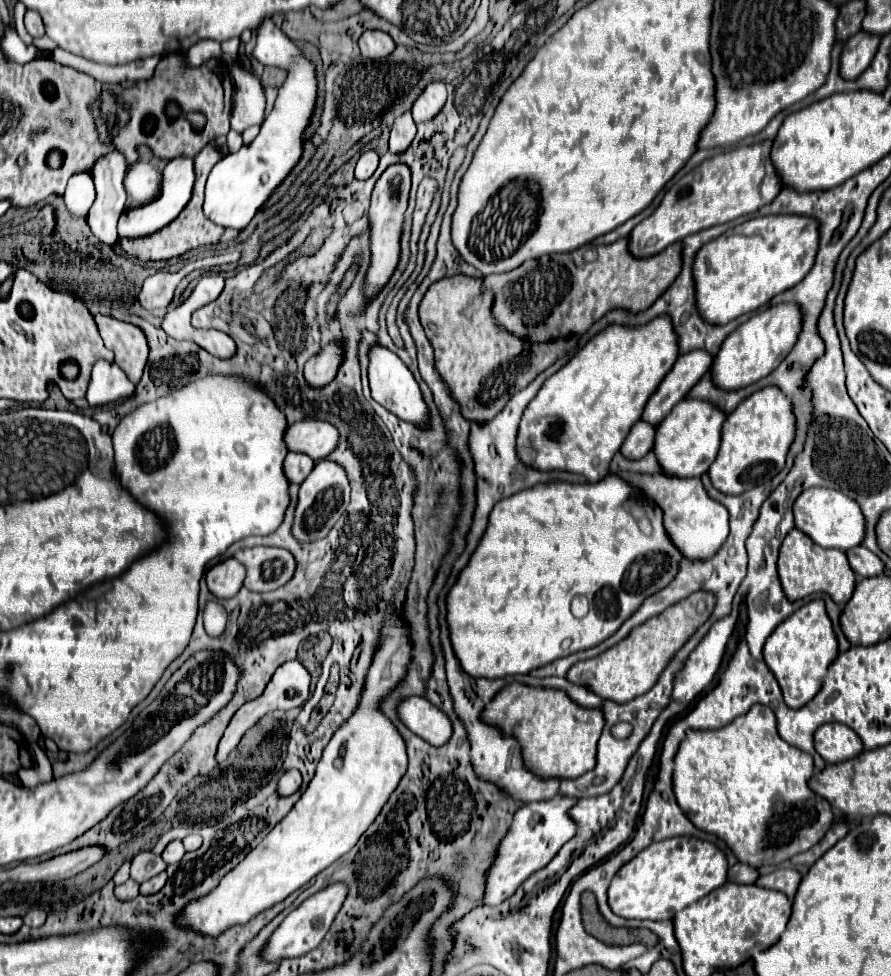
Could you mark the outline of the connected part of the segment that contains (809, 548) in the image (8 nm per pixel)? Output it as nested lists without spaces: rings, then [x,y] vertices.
[[[793,528],[787,538],[781,544],[779,550],[779,578],[781,578],[781,586],[785,596],[795,602],[801,600],[809,594],[817,594],[817,592],[825,592],[829,594],[837,604],[847,604],[847,600],[853,596],[857,578],[855,572],[851,572],[851,566],[847,564],[847,554],[841,550],[827,550],[817,546],[805,532]]]

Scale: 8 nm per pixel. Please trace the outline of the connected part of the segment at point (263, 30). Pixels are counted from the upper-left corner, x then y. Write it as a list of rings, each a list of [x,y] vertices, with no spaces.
[[[271,18],[261,20],[257,28],[257,46],[253,56],[265,64],[283,68],[287,72],[284,84],[278,90],[274,107],[261,125],[257,138],[241,146],[239,152],[226,155],[213,166],[205,188],[205,216],[223,226],[243,230],[253,216],[267,204],[273,192],[285,182],[293,168],[301,162],[305,128],[311,124],[317,102],[317,72],[315,64],[273,24]]]

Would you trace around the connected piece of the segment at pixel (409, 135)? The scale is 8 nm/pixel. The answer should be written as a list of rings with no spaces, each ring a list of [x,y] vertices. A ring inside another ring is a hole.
[[[407,112],[407,114],[399,116],[399,118],[395,120],[393,128],[391,128],[389,152],[391,152],[391,154],[401,154],[401,152],[405,152],[405,150],[411,146],[415,134],[417,134],[417,128],[415,128],[415,122],[413,122],[411,114]]]

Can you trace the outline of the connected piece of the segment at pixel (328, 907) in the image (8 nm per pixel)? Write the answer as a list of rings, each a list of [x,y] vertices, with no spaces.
[[[335,882],[335,884],[329,884],[327,888],[319,890],[317,894],[309,896],[307,900],[303,900],[299,904],[299,908],[295,908],[291,914],[287,914],[287,918],[281,922],[277,932],[269,938],[269,944],[265,946],[263,956],[267,960],[277,960],[277,958],[301,956],[301,954],[307,954],[309,950],[313,950],[323,940],[323,936],[329,932],[345,898],[347,898],[347,884]]]

